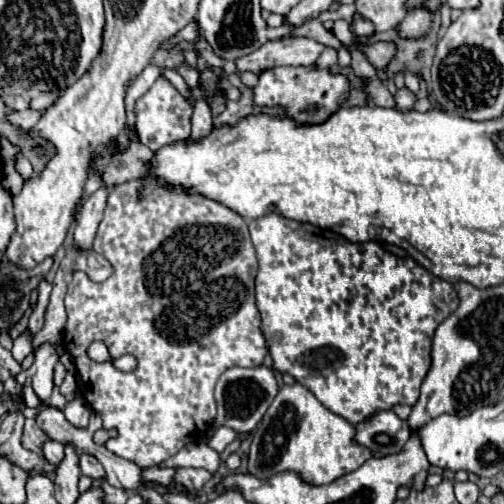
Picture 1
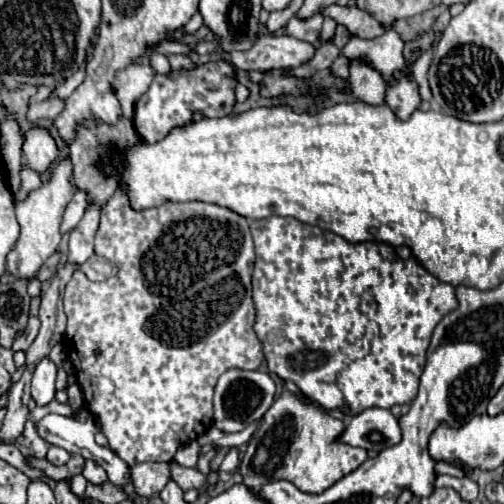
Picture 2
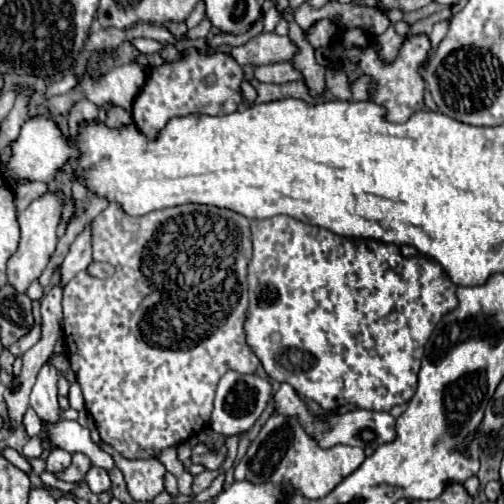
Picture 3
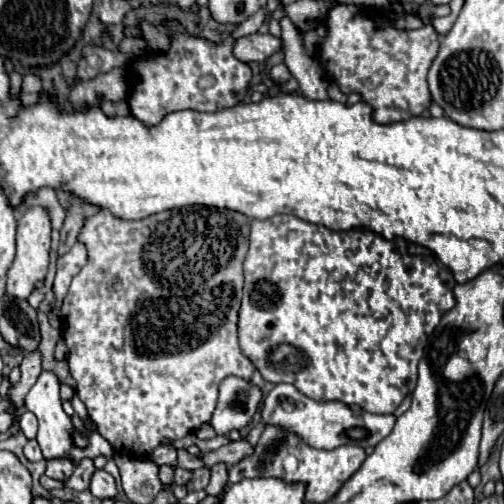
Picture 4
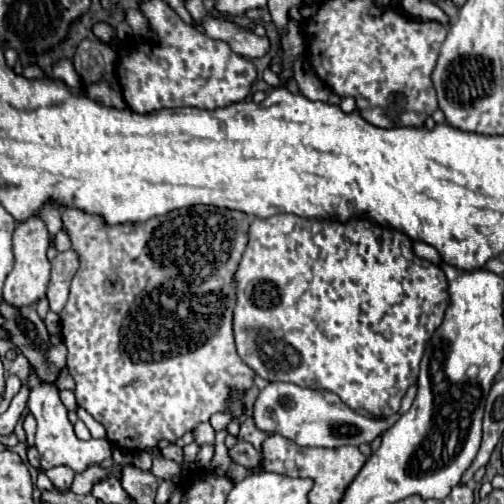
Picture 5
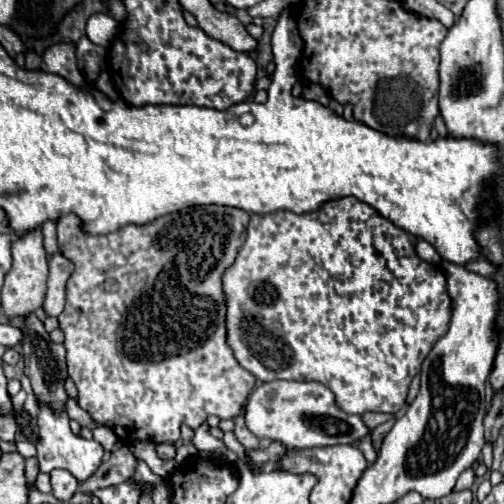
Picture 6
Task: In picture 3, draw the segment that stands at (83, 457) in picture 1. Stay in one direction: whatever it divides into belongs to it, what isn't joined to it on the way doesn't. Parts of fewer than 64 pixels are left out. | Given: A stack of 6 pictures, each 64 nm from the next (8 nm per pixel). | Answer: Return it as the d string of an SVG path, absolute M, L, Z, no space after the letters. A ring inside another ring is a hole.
M92 466L92 468L88 470L88 476L84 478L84 482L86 482L86 484L90 486L90 490L96 492L96 494L100 494L100 492L104 492L104 490L108 490L108 488L112 486L108 472L106 472L104 468L98 468L98 466Z

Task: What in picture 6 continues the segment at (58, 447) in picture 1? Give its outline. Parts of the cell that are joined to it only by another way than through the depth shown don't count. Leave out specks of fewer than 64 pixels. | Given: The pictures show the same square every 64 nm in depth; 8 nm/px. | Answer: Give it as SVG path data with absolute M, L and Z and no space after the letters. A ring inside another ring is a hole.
M52 470L52 472L50 472L50 478L52 478L52 494L54 494L58 500L68 500L68 498L72 498L72 494L76 492L78 480L76 480L70 472Z

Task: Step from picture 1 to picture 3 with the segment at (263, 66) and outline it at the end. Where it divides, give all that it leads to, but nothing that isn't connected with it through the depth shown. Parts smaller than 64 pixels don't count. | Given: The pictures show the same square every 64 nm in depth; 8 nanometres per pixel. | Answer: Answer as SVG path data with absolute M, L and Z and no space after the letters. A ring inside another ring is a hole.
M262 32L244 46L232 48L230 54L240 66L266 66L278 62L292 62L292 58L298 54L298 48L288 36L278 36L276 32Z

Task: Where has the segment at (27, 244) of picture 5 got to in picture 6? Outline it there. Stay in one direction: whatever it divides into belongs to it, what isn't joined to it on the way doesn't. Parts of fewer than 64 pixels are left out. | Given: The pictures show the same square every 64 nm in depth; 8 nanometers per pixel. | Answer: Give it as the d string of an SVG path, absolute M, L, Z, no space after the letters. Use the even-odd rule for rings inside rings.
M32 228L22 236L16 236L12 242L12 268L6 274L2 286L2 310L8 318L24 316L26 312L34 312L44 304L46 298L46 280L48 280L48 260L44 250L44 236L42 228Z

